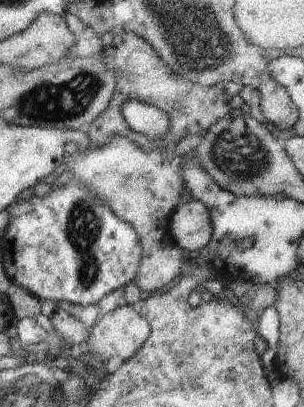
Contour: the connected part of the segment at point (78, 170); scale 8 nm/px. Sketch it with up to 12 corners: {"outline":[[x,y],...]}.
{"outline":[[127,137],[66,158],[141,237],[134,283],[162,293],[185,251],[169,227],[183,159]]}

